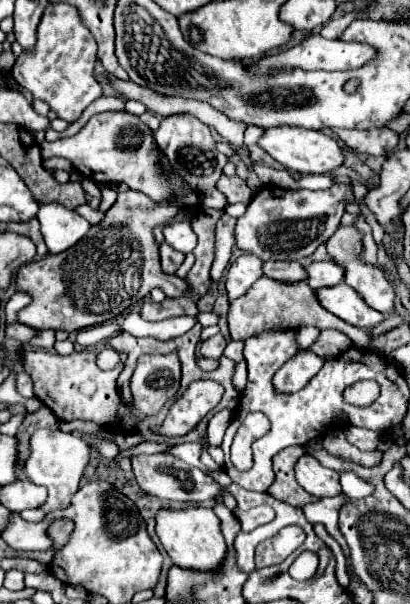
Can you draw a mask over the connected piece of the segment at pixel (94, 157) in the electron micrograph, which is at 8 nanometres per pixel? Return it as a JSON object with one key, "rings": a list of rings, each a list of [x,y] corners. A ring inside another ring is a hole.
{"rings":[[[105,111],[93,115],[85,127],[69,137],[57,139],[53,143],[41,143],[43,159],[49,157],[65,157],[73,163],[73,167],[87,179],[97,183],[127,183],[135,191],[147,193],[153,201],[167,201],[179,193],[181,187],[187,189],[183,199],[185,207],[197,207],[199,197],[197,191],[191,191],[187,183],[177,177],[175,170],[165,172],[157,165],[157,143],[153,139],[153,131],[139,121],[139,117],[125,111]]]}

